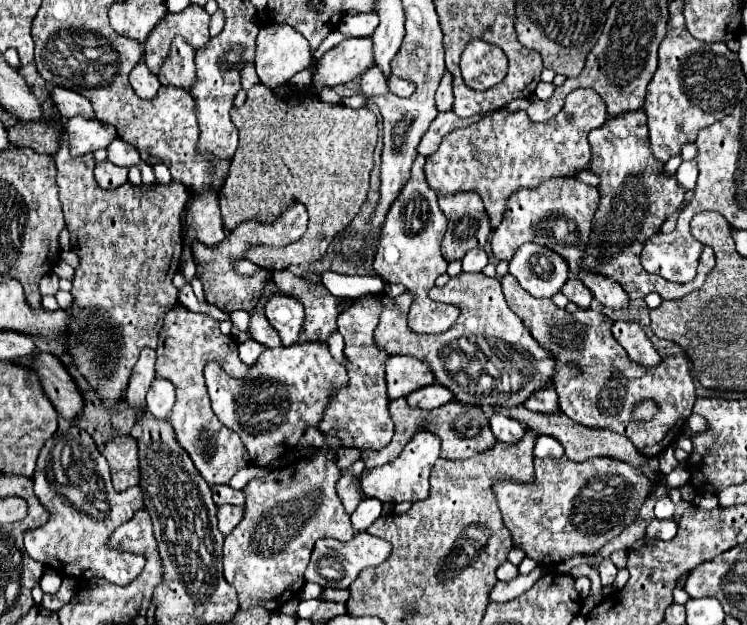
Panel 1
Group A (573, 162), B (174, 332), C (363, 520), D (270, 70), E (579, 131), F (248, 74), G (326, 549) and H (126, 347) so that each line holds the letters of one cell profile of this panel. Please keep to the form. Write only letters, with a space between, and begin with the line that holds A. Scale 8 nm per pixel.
A E
B
C
D
F
G
H

